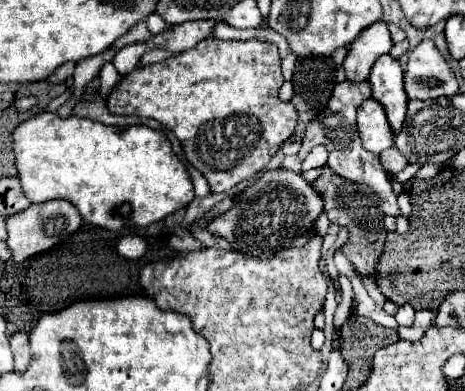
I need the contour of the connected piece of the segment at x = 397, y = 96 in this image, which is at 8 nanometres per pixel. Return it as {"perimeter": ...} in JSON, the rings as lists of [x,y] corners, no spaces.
{"perimeter":[[[389,54],[379,56],[369,72],[369,84],[371,84],[373,98],[379,104],[383,104],[393,132],[399,132],[407,110],[407,94],[403,90],[401,64]]]}

